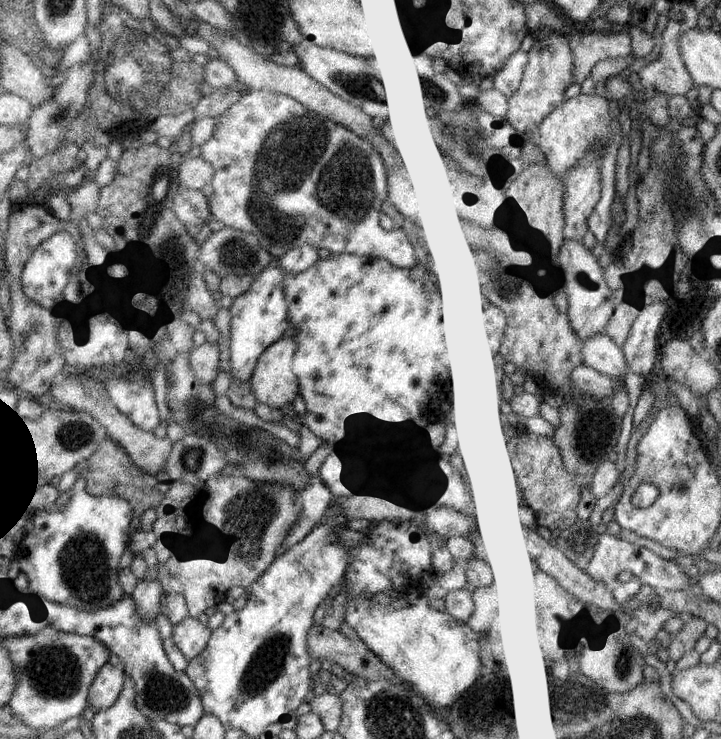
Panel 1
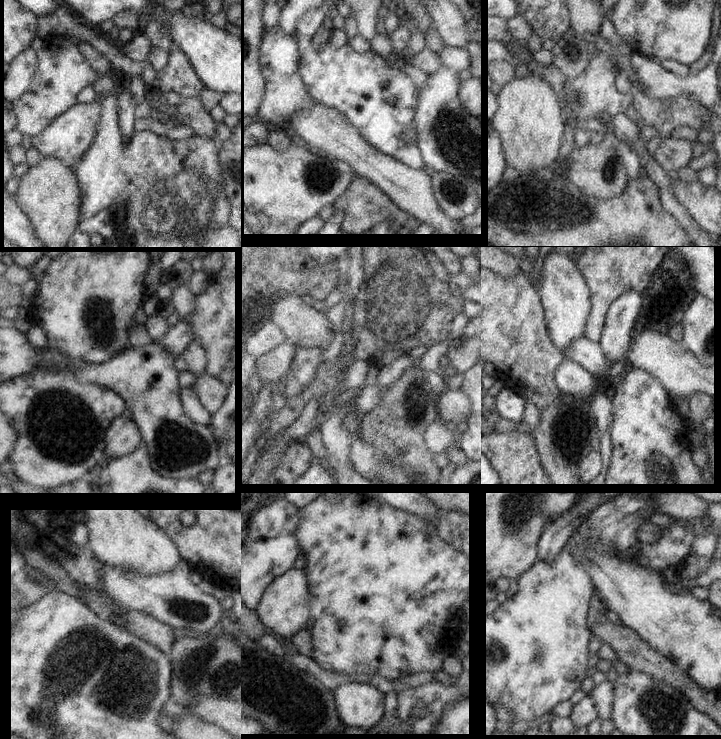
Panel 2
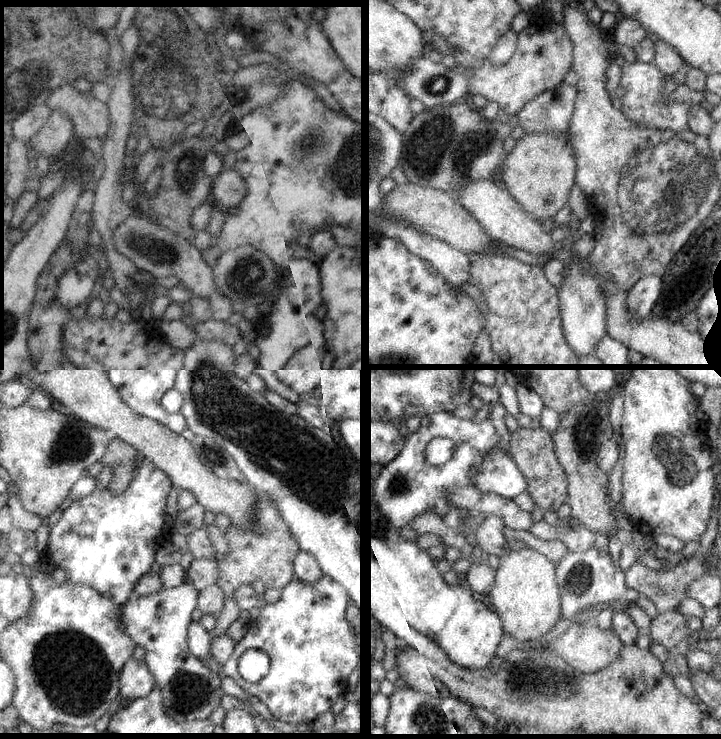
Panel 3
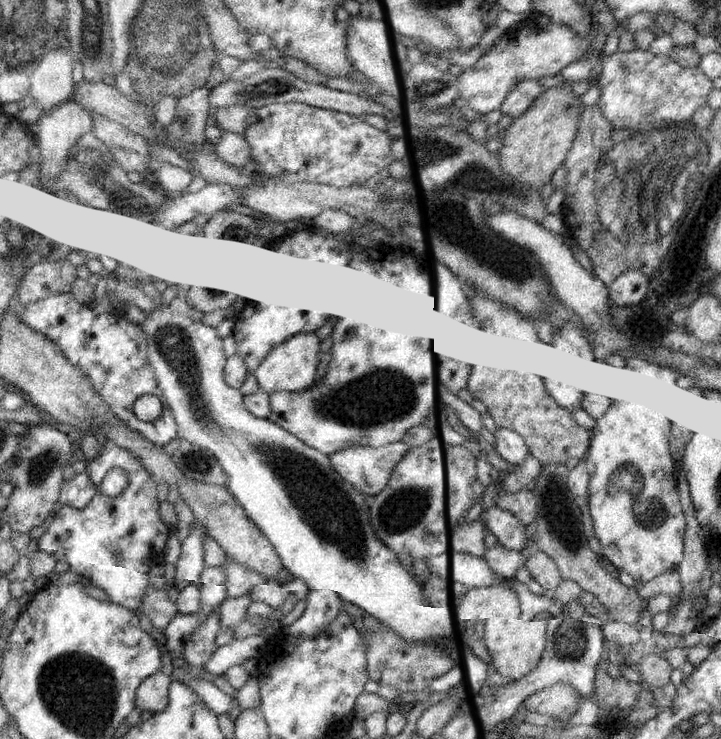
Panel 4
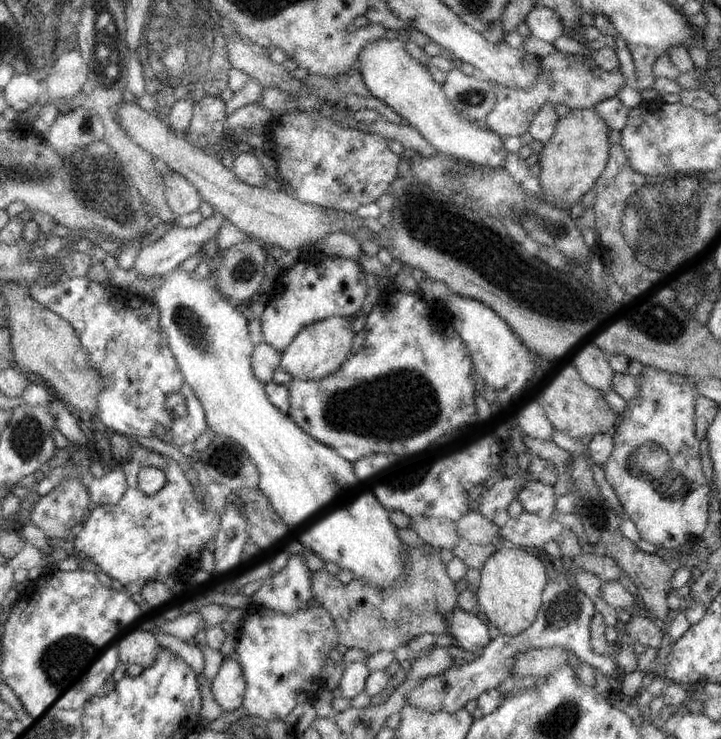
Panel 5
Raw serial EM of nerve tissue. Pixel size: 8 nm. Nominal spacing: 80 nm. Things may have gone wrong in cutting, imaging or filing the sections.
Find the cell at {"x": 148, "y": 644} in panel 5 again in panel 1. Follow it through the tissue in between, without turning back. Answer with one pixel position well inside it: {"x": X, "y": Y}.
{"x": 106, "y": 690}

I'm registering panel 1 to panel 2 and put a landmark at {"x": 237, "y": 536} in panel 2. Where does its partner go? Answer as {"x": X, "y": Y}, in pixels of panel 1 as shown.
{"x": 484, "y": 22}

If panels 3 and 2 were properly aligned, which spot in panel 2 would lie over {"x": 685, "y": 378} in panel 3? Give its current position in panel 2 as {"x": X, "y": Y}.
{"x": 671, "y": 386}

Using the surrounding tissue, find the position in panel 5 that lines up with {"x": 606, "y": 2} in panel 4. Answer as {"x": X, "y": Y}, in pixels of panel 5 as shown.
{"x": 624, "y": 43}

